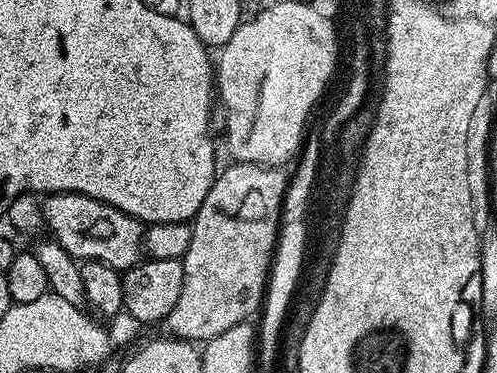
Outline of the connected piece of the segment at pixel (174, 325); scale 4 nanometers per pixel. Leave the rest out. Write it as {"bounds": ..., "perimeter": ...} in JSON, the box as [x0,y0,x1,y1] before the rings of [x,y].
{"bounds":[163,163,287,343],"perimeter":[[[229,163],[225,169],[222,168],[217,176],[213,178],[213,186],[211,191],[207,191],[207,199],[203,199],[203,207],[199,207],[199,211],[193,217],[191,222],[191,239],[189,246],[185,252],[185,256],[181,261],[183,267],[183,291],[179,294],[179,303],[175,303],[175,311],[171,311],[171,315],[167,315],[167,319],[163,322],[164,328],[172,336],[182,340],[194,343],[204,343],[215,339],[215,335],[223,335],[223,331],[228,331],[231,327],[235,327],[241,321],[249,321],[252,313],[262,308],[263,298],[267,292],[267,282],[271,272],[271,266],[275,256],[275,246],[279,236],[279,226],[281,223],[281,199],[285,196],[285,187],[287,184],[286,174],[281,174],[280,168],[274,167],[269,163]]]}

